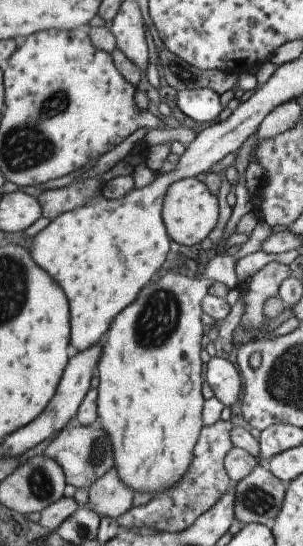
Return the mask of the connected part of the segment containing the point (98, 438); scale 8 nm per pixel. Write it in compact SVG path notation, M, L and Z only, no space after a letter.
M97 422L87 427L65 427L59 434L45 447L42 455L57 461L61 471L63 471L64 482L73 485L75 489L83 487L87 489L97 477L101 477L105 471L113 466L111 455L111 443L107 433Z

